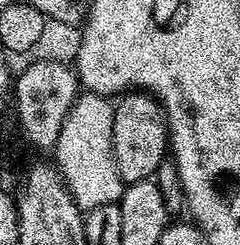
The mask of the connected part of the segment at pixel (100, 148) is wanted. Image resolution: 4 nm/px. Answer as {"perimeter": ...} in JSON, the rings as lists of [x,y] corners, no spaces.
{"perimeter":[[[84,90],[76,95],[75,104],[65,117],[65,125],[61,125],[61,137],[54,146],[54,150],[63,151],[67,159],[76,159],[79,163],[87,162],[87,167],[67,167],[61,171],[63,182],[67,184],[73,201],[84,213],[97,209],[97,205],[118,203],[123,196],[125,184],[113,161],[114,112],[115,108],[108,96]]]}

